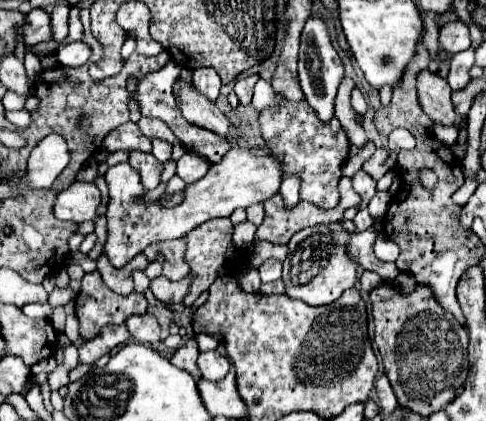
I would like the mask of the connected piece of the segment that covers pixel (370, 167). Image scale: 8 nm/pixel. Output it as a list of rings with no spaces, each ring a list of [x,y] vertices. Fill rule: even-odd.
[[[377,148],[375,154],[369,158],[369,162],[363,164],[363,170],[373,176],[375,180],[379,180],[381,176],[387,174],[387,168],[385,168],[385,160],[389,158],[389,150],[387,148]]]

